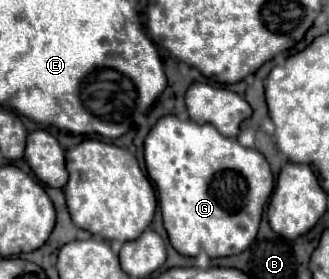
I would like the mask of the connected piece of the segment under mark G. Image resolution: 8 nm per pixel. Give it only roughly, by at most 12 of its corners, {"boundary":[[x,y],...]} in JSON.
{"boundary":[[162,116],[144,140],[170,244],[244,252],[274,188],[266,158]]}

